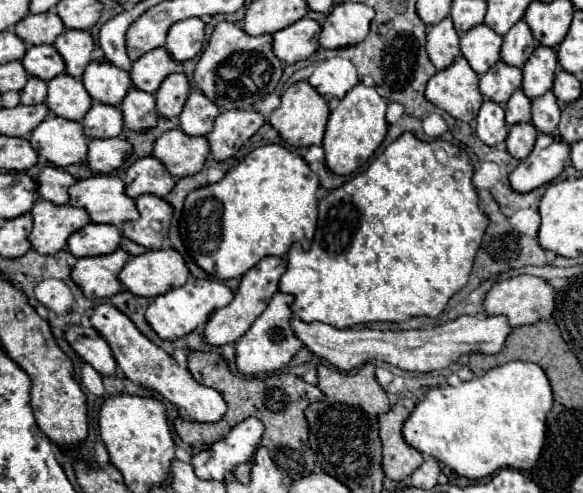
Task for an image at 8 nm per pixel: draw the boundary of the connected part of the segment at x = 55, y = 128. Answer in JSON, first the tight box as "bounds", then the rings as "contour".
{"bounds":[29,117,87,167],"contour":[[[45,117],[29,135],[31,147],[51,165],[67,167],[81,163],[87,153],[87,137],[81,133],[81,123],[61,117]]]}

